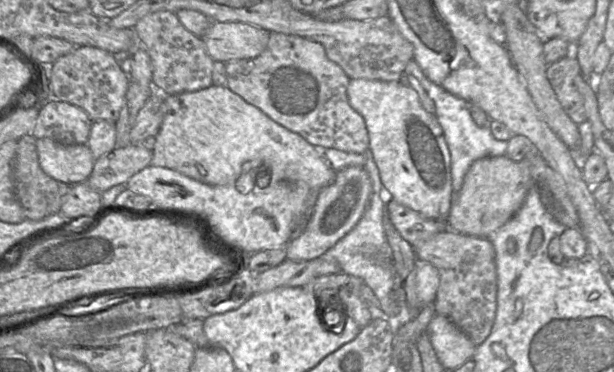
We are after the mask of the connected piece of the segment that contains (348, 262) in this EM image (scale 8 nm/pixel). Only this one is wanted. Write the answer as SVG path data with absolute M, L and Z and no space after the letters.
M327 148L327 149L320 149L324 158L326 159L326 161L329 163L329 165L337 172L337 171L340 171L346 167L349 167L349 166L363 166L369 176L369 179L370 179L370 182L371 182L371 193L370 193L370 197L369 197L369 201L368 201L368 205L367 205L367 208L362 216L362 218L360 219L360 221L356 224L356 226L348 233L346 234L344 237L342 237L333 247L331 247L330 249L328 249L325 253L323 253L321 256L322 259L325 259L325 260L329 260L331 262L336 262L339 267L340 267L340 270L341 272L343 273L346 273L348 275L351 275L351 276L354 276L354 277L357 277L359 279L362 280L362 283L366 284L375 294L375 296L377 297L377 299L379 300L380 302L380 310L379 310L379 314L392 320L395 324L396 324L396 331L397 331L397 325L402 325L404 323L406 323L408 320L410 320L412 317L413 317L413 314L410 313L408 307L405 305L405 302L404 302L404 285L401 287L397 281L397 277L395 275L395 272L394 272L394 265L393 265L393 260L392 260L392 252L389 248L389 245L388 245L388 242L387 242L387 238L385 236L385 233L384 233L384 230L383 230L383 225L382 225L382 219L383 219L383 215L384 215L384 205L385 205L385 202L386 202L386 197L385 197L385 190L382 186L382 183L381 183L381 180L380 180L380 176L379 176L379 171L378 171L378 168L374 162L374 159L373 159L373 155L371 153L371 151L368 149L364 154L356 154L356 153L351 153L351 152L344 152L344 151L341 151L341 150L337 150L337 149L332 149L332 148Z

